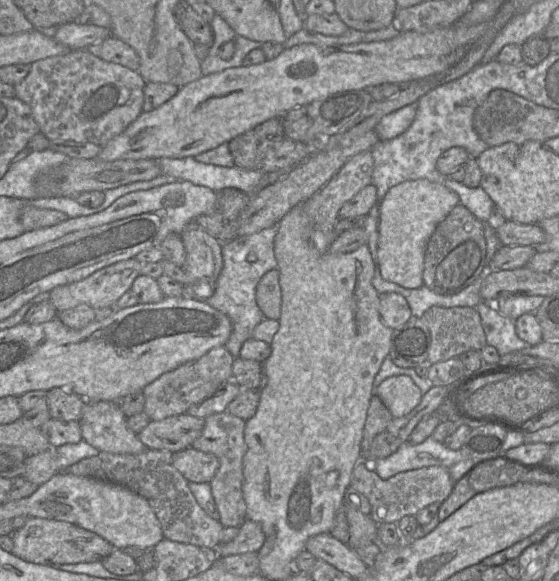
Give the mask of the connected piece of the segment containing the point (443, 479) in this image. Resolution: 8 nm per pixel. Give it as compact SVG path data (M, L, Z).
M360 460L353 468L350 486L361 492L371 506L370 518L377 524L398 522L402 517L415 514L434 502L443 502L451 493L455 482L443 466L428 466L395 474L381 479L373 467Z

